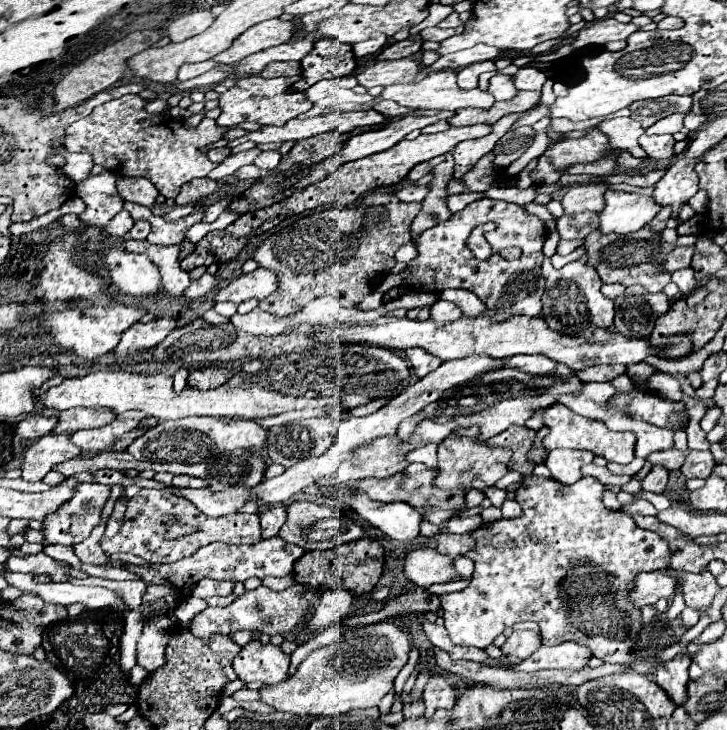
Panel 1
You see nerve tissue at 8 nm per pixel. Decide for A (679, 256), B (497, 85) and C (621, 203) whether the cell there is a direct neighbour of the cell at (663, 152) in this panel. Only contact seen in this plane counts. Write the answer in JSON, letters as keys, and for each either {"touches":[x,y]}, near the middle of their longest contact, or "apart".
{"A":"apart","B":"apart","C":"apart"}

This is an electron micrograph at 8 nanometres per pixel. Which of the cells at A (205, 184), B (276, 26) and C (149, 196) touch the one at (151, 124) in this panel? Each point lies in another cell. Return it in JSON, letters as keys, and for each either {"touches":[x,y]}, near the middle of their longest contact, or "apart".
{"A":{"touches":[189,181]},"B":"apart","C":{"touches":[142,177]}}

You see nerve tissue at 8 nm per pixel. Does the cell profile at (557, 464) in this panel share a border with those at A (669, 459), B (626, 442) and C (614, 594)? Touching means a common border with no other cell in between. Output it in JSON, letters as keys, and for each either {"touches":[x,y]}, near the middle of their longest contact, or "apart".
{"A":"apart","B":{"touches":[574,449]},"C":{"touches":[565,483]}}

